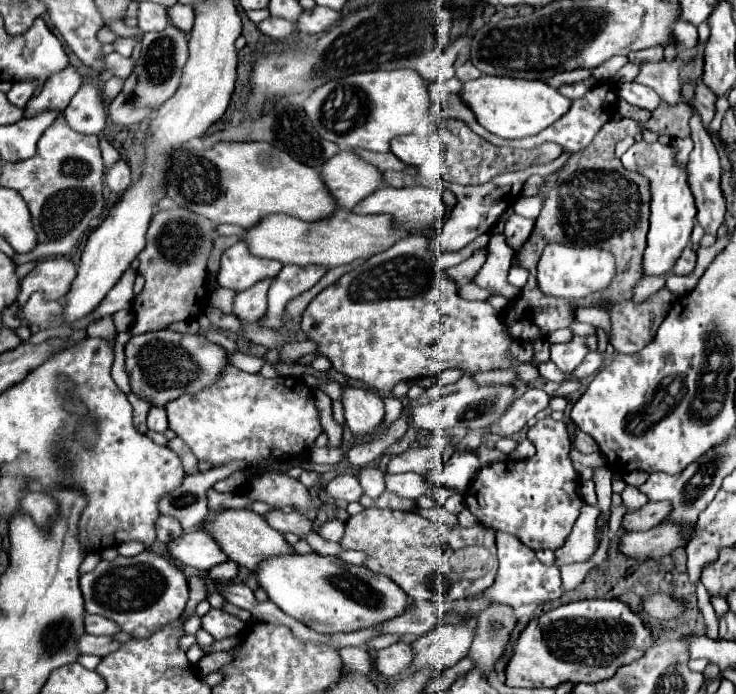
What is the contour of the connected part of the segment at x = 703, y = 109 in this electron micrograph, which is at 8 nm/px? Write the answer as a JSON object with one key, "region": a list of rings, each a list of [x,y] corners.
{"region":[[[699,82],[697,92],[695,92],[693,106],[695,106],[695,110],[701,114],[703,124],[709,124],[709,122],[713,120],[713,116],[717,114],[717,106],[715,106],[715,102],[717,102],[717,96],[715,96],[703,82]]]}

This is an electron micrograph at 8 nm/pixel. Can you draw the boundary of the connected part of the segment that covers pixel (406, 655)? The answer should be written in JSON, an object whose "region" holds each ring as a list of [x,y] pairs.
{"region":[[[397,642],[391,644],[389,648],[377,650],[377,670],[385,676],[385,678],[393,678],[399,676],[401,672],[405,672],[413,662],[413,648],[411,644],[405,642]]]}

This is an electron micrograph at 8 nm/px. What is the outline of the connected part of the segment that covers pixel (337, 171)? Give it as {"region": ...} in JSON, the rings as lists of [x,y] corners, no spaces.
{"region":[[[341,150],[329,158],[329,162],[319,168],[319,172],[335,204],[343,210],[351,210],[381,184],[379,170],[363,162],[351,150]]]}

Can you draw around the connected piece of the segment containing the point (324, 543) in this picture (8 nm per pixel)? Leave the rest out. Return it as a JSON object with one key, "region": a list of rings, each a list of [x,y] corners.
{"region":[[[311,532],[307,536],[303,536],[303,540],[307,540],[307,544],[319,552],[319,554],[331,554],[331,556],[337,556],[343,552],[343,548],[339,546],[339,542],[329,542],[325,538],[321,538],[317,532]]]}

